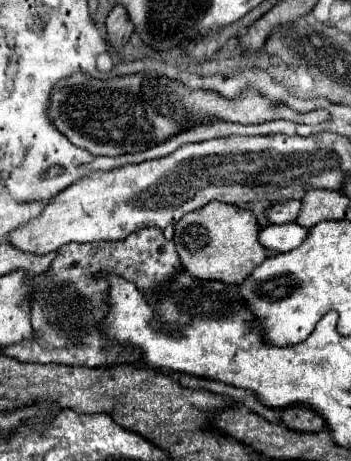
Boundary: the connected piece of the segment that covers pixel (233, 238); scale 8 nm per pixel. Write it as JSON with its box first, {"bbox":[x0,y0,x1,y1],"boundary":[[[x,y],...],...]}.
{"bbox":[173,202,269,284],"boundary":[[[209,202],[201,210],[185,214],[181,218],[181,222],[175,224],[173,242],[177,246],[183,268],[191,276],[203,278],[203,280],[223,280],[225,284],[241,284],[251,276],[251,270],[255,270],[255,266],[259,266],[261,262],[265,262],[269,258],[269,250],[259,244],[259,232],[261,232],[261,226],[257,224],[257,218],[251,210],[227,206],[221,202]]]}

